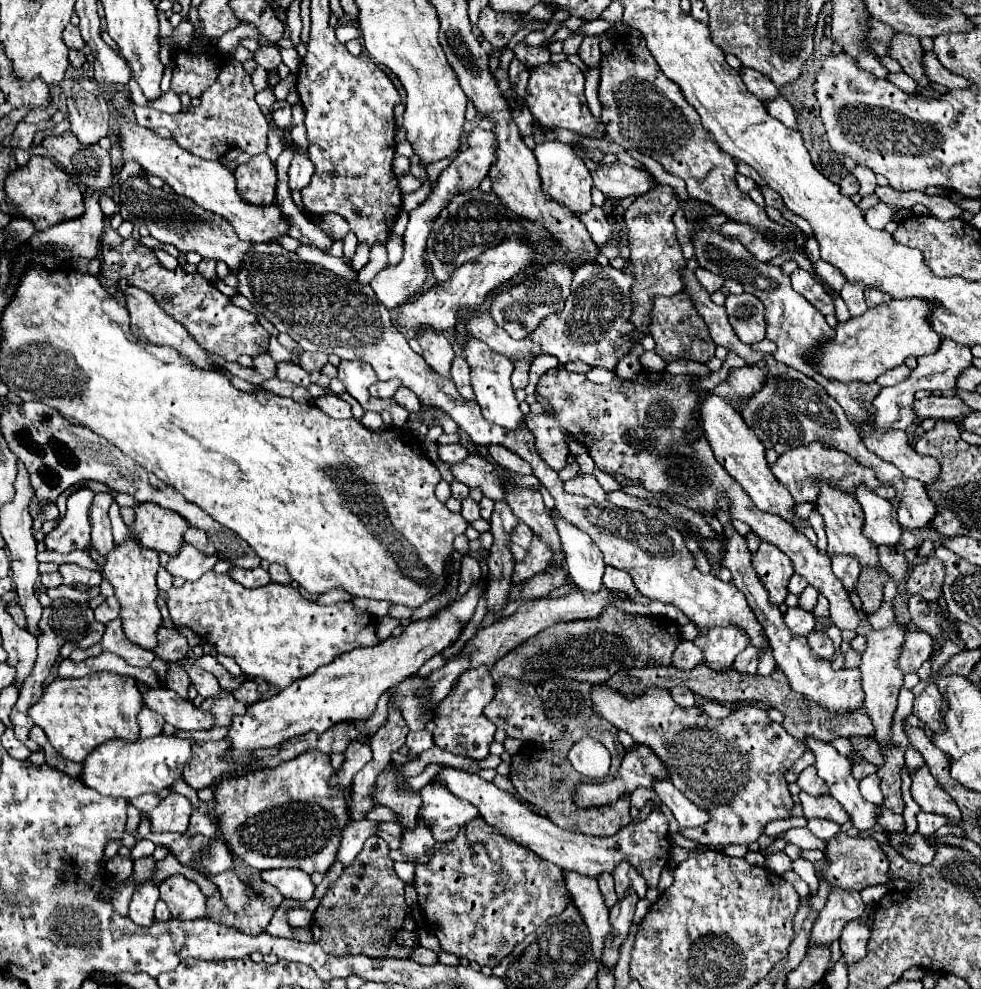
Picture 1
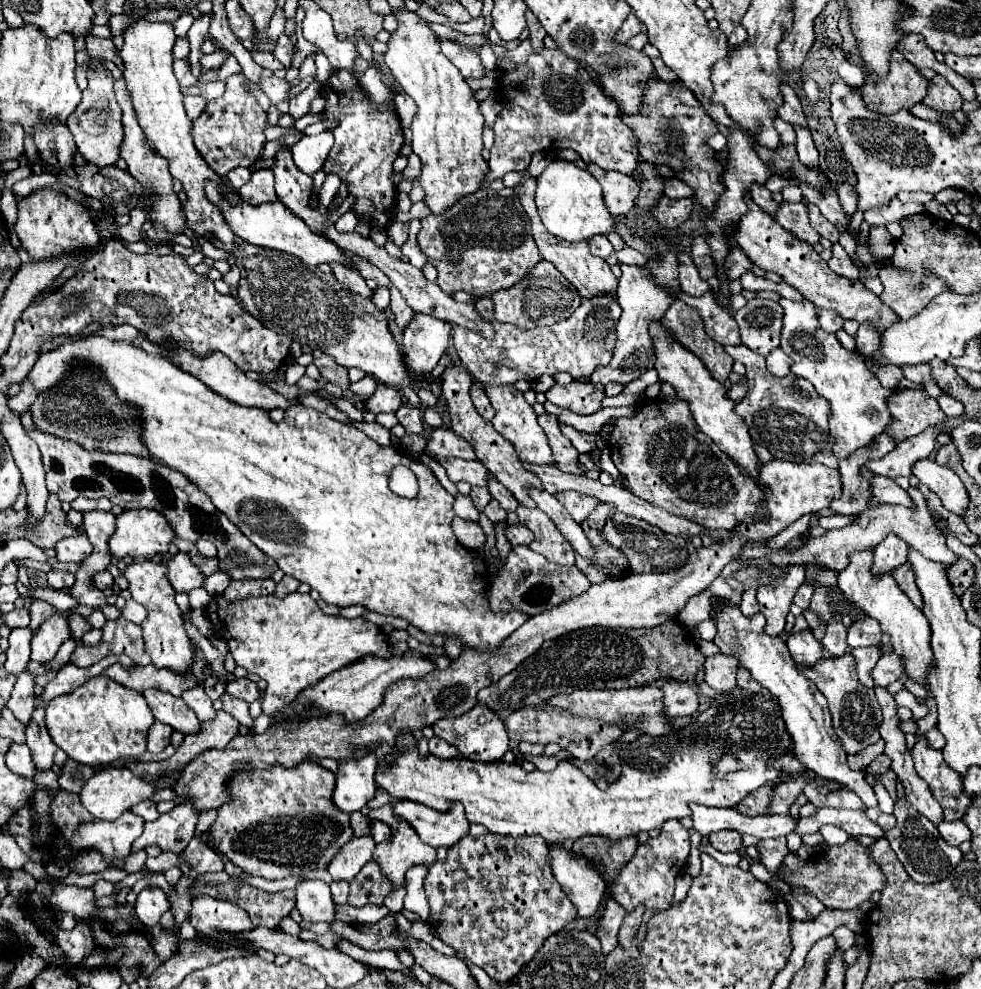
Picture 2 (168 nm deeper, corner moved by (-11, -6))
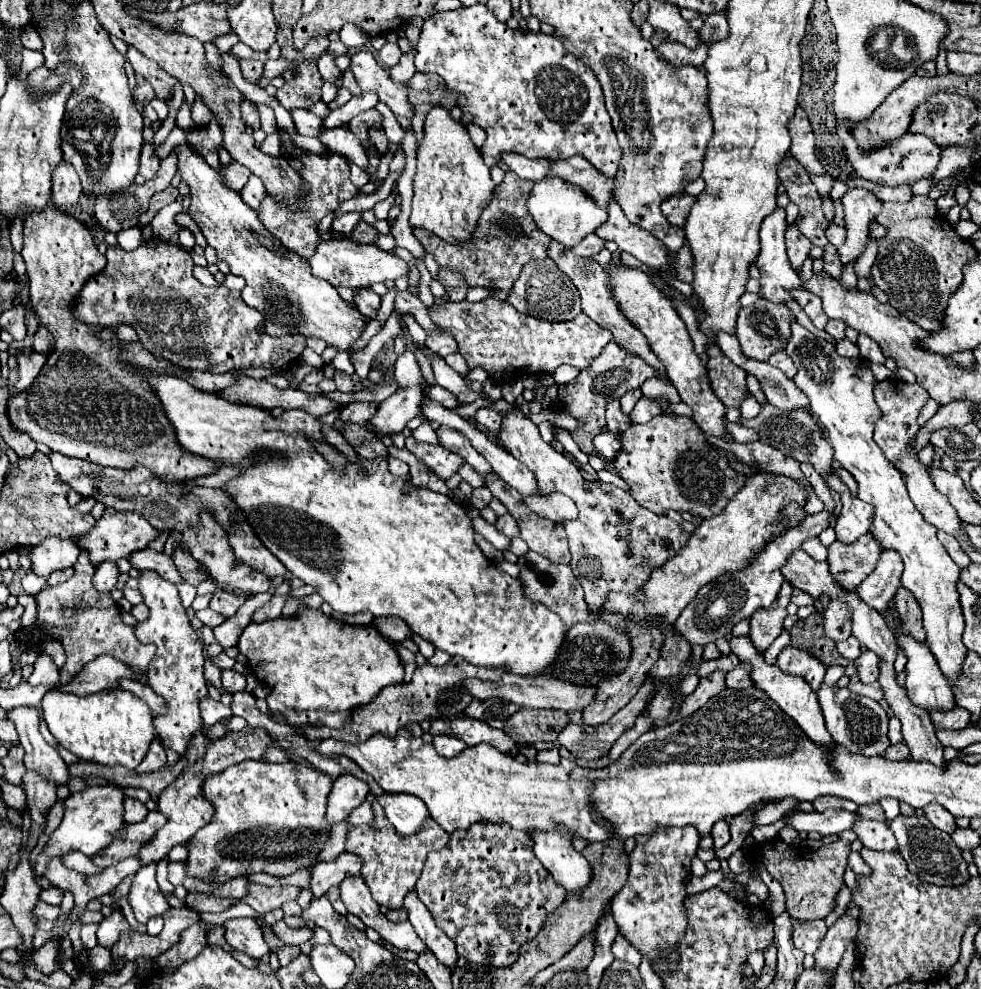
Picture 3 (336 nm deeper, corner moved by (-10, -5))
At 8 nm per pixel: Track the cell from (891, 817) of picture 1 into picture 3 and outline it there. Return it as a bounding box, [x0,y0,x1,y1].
[857,804,887,822]

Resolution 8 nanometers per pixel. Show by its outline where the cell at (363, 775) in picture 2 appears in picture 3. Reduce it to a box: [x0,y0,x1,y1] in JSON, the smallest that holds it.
[327,774,369,824]

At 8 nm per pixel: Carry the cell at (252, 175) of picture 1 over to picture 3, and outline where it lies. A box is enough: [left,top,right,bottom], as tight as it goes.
[241,174,267,210]

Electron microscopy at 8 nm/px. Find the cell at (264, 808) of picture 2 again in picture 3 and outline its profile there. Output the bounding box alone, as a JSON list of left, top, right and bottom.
[187,760,333,884]

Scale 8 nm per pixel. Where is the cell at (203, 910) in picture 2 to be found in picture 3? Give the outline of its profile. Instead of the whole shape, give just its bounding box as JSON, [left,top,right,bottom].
[225,918,269,958]

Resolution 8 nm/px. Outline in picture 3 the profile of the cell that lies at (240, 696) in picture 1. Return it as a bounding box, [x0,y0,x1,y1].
[221,670,247,694]

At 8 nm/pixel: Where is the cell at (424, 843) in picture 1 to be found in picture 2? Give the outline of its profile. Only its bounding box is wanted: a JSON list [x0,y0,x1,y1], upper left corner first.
[404,865,430,925]

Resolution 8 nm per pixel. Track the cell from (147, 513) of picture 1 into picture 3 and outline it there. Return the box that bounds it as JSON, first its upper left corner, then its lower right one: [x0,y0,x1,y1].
[77,508,159,564]

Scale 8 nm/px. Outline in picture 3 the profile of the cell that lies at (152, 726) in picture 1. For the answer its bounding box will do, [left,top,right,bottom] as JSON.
[135,738,167,772]

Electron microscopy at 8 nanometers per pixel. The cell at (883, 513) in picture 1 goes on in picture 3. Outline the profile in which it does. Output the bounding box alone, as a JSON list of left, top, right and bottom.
[857,550,903,612]

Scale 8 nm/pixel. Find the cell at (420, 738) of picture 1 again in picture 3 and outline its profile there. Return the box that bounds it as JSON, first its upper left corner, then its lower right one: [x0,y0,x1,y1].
[433,736,467,758]

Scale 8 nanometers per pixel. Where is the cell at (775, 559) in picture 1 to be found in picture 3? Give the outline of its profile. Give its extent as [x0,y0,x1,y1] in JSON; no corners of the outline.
[749,580,793,650]

